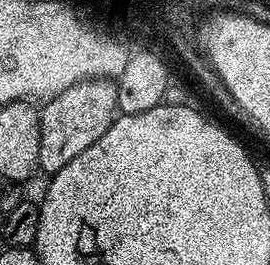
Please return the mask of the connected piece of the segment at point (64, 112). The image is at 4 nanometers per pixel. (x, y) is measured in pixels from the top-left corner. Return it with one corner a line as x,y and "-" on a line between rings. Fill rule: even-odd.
87,78
85,82
79,82
66,88
66,92
62,92
57,98
47,99
40,110
39,169
45,170
45,175
51,176
62,168
66,168
66,164
70,164
70,160
74,160
74,156
86,152
86,148
90,148
90,144
94,144
94,140
98,140
98,136
102,136
102,132
106,132
106,128
110,128
110,124
117,114
116,84
115,81
106,78

